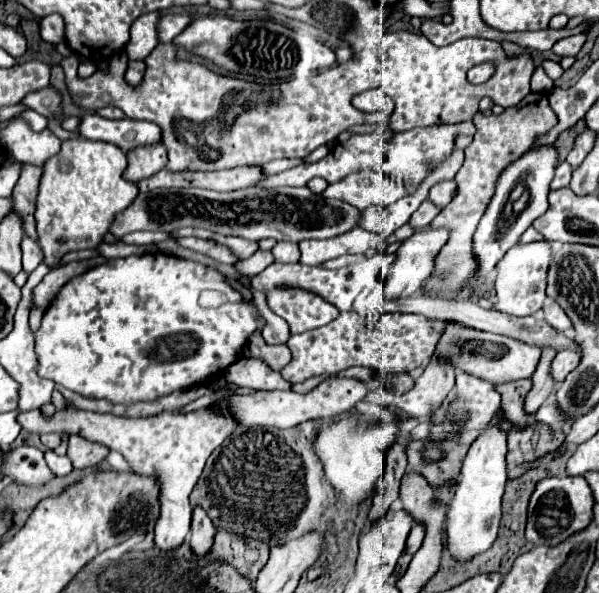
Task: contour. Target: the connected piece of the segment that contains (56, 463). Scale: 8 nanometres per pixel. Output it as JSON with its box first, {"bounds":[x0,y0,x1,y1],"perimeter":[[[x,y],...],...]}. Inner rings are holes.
{"bounds":[44,450,74,476],"perimeter":[[[46,450],[44,452],[44,458],[46,458],[46,464],[50,466],[50,470],[56,474],[56,476],[66,476],[74,470],[72,462],[68,460],[68,456],[58,456],[54,454],[52,450]]]}

